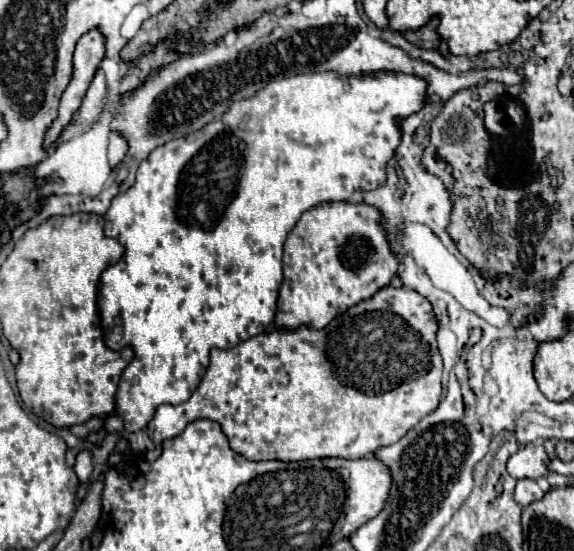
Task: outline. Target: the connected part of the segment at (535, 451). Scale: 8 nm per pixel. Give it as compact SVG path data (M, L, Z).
M538 442L536 444L524 444L524 448L520 448L516 454L512 454L508 458L508 474L512 478L534 478L538 480L540 476L544 476L548 472L548 454L544 450L544 446Z

